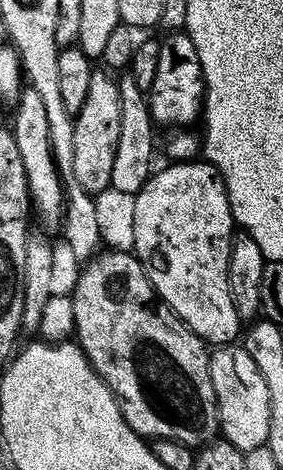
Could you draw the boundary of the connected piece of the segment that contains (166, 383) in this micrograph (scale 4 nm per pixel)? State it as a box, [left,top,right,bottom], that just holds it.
[70,247,220,447]

